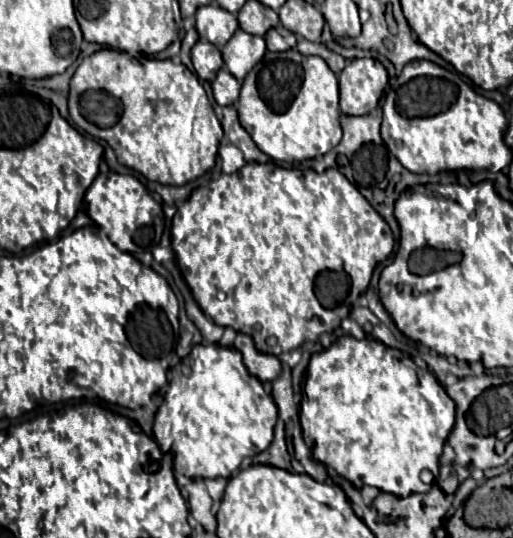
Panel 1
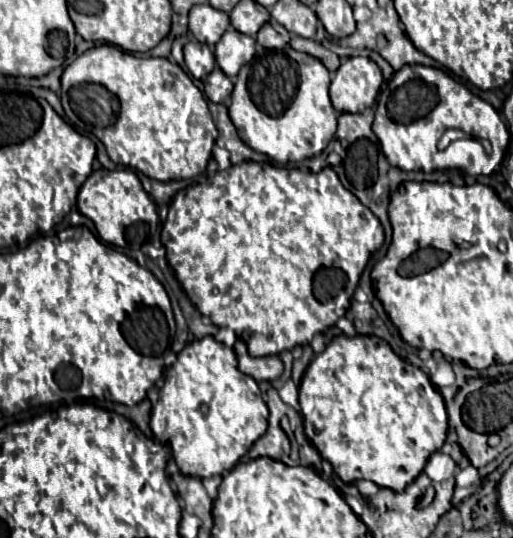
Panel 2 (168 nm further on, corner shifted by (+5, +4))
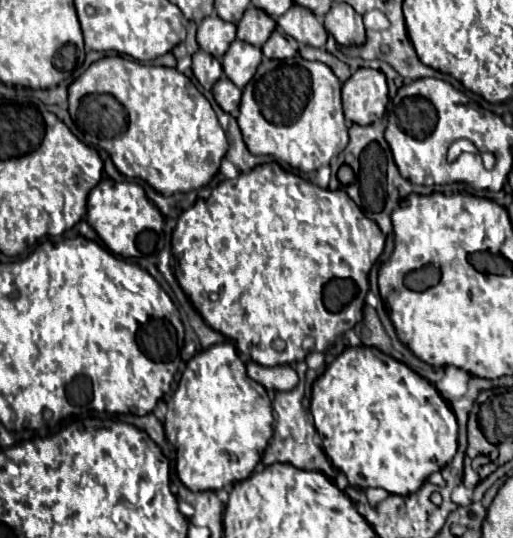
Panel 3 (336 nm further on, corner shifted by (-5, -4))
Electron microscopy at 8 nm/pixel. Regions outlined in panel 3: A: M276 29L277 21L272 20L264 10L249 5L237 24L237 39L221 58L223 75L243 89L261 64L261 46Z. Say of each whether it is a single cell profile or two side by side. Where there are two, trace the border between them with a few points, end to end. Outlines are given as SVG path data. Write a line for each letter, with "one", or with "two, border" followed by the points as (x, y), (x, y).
A: two, border (237, 39), (242, 39), (260, 48)

